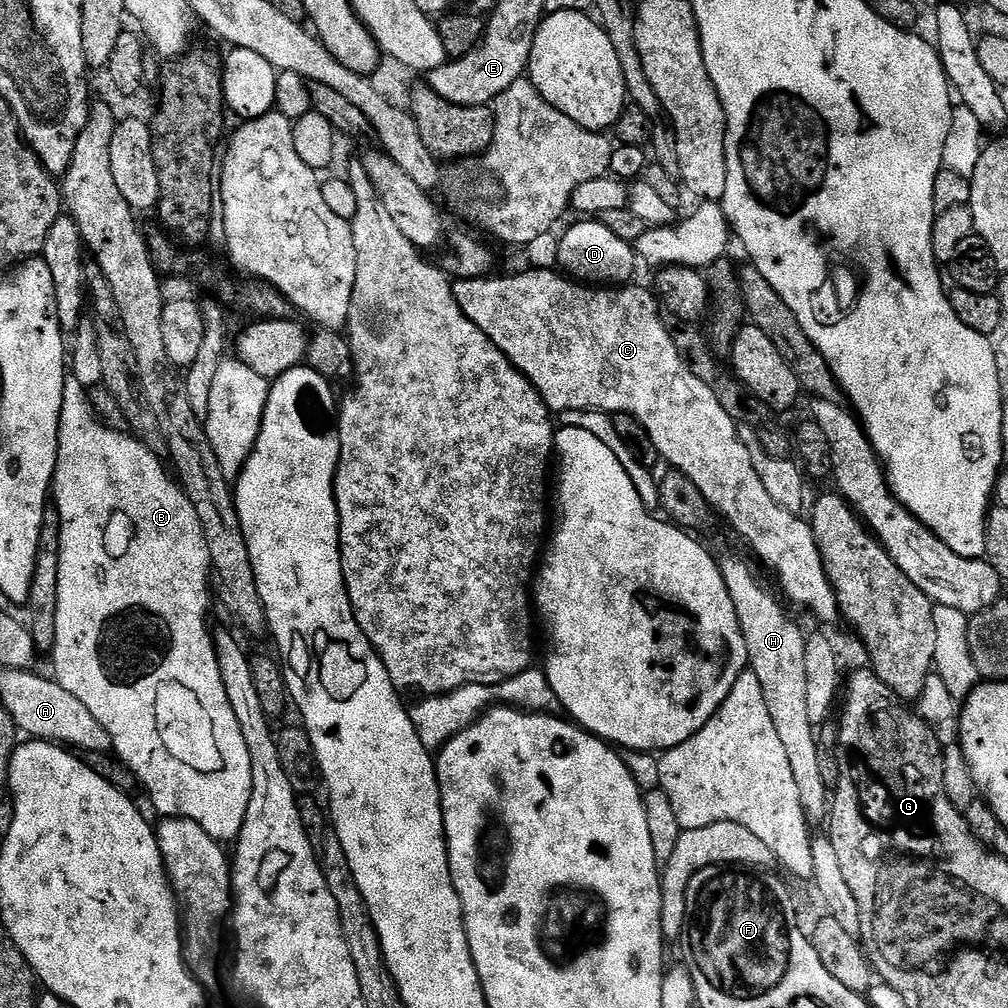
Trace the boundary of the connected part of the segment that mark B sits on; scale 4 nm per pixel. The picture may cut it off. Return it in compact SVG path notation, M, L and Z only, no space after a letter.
M73 376L65 381L65 406L61 416L60 449L54 477L54 508L60 511L60 562L58 568L58 610L56 611L56 645L52 647L50 659L56 667L54 678L110 734L115 755L137 778L139 787L148 791L152 804L164 818L193 820L210 834L210 838L221 842L232 842L239 837L246 812L252 797L252 754L242 736L242 726L234 716L234 706L226 694L222 682L222 670L218 666L216 647L212 641L214 632L208 629L208 579L213 579L214 569L210 550L194 514L194 506L184 489L170 475L169 469L159 455L153 452L143 440L128 432L115 432L101 422L92 410L89 393Z

